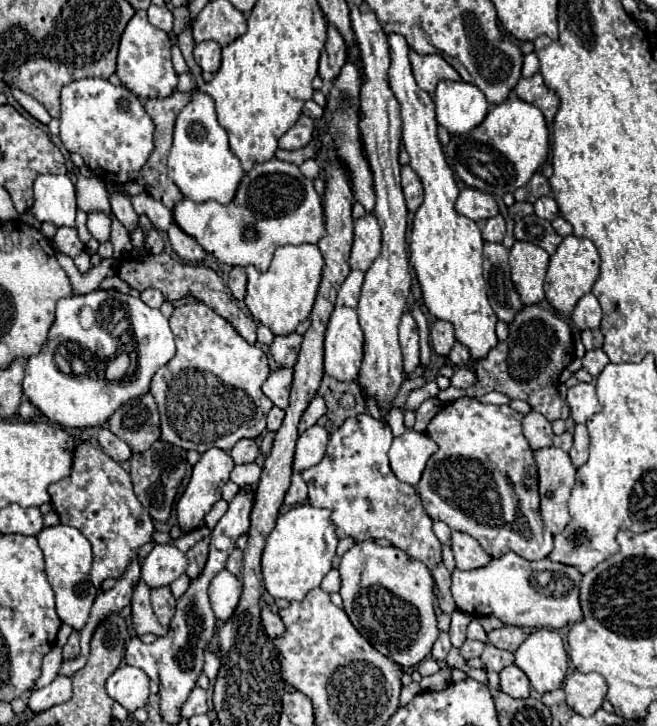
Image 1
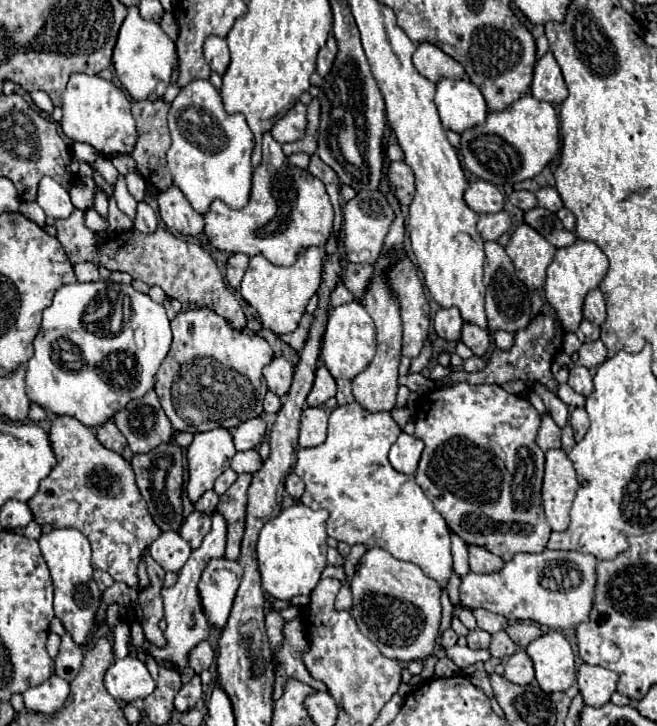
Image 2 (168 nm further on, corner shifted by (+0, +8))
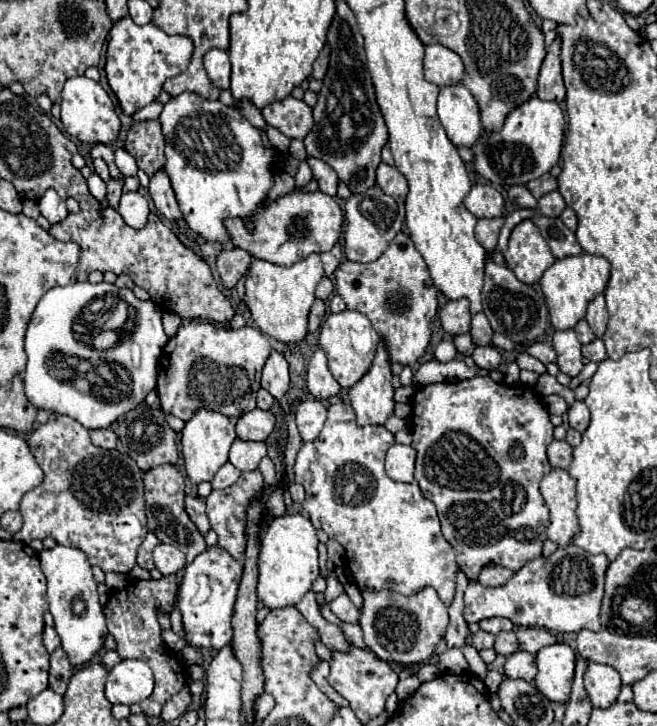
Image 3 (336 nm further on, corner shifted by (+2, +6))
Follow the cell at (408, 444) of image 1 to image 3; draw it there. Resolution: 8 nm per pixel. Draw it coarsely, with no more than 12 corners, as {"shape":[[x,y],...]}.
{"shape":[[392,445],[386,453],[386,475],[414,483],[416,451]]}

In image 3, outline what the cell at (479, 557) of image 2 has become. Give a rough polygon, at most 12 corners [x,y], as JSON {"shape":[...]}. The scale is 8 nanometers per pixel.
{"shape":[[486,565],[478,577],[484,587],[506,585],[514,571]]}

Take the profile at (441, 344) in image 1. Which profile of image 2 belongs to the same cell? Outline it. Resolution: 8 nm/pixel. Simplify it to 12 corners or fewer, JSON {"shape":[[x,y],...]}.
{"shape":[[456,307],[434,317],[438,337],[458,341],[464,321]]}

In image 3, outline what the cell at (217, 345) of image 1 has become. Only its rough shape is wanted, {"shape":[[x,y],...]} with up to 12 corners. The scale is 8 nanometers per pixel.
{"shape":[[184,323],[160,357],[162,409],[240,417],[270,343]]}

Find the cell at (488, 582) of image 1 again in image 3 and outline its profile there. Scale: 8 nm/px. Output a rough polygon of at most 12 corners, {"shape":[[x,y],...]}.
{"shape":[[574,543],[502,587],[470,583],[464,617],[600,631],[606,555]]}

